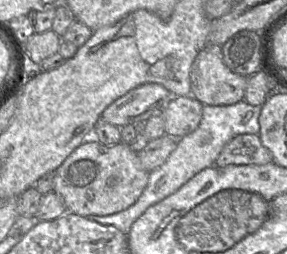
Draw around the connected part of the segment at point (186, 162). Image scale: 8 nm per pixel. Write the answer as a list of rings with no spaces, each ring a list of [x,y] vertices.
[[[245,100],[232,105],[204,105],[199,126],[190,134],[177,140],[176,149],[159,167],[149,172],[148,183],[138,200],[127,209],[107,216],[89,215],[86,218],[104,225],[113,225],[128,235],[132,224],[148,207],[177,191],[201,170],[213,166],[223,147],[239,134],[258,134],[262,106],[253,106]]]

